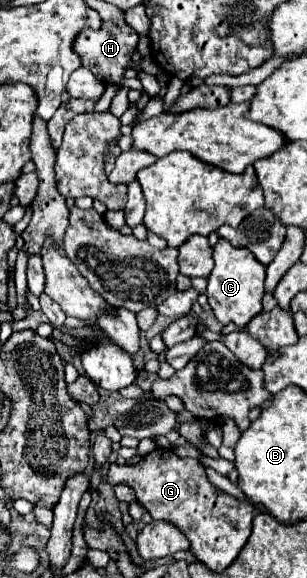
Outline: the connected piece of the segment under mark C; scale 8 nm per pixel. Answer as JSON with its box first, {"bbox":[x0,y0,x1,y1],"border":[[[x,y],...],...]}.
{"bbox":[207,240,265,328],"border":[[[219,240],[213,248],[215,266],[207,278],[207,302],[221,324],[233,322],[245,328],[249,320],[261,312],[261,298],[265,294],[265,266],[255,260],[255,256],[245,248],[233,248],[227,240]]]}

